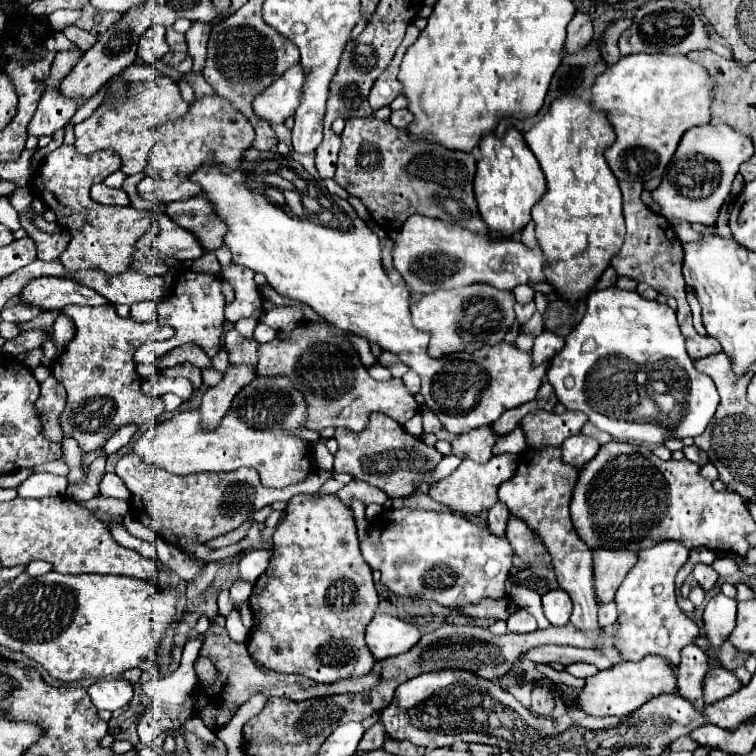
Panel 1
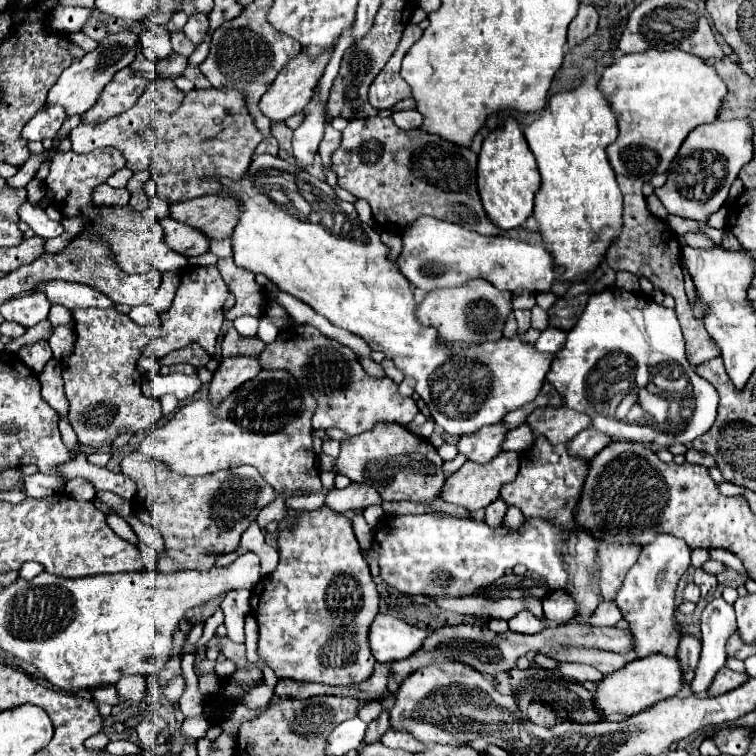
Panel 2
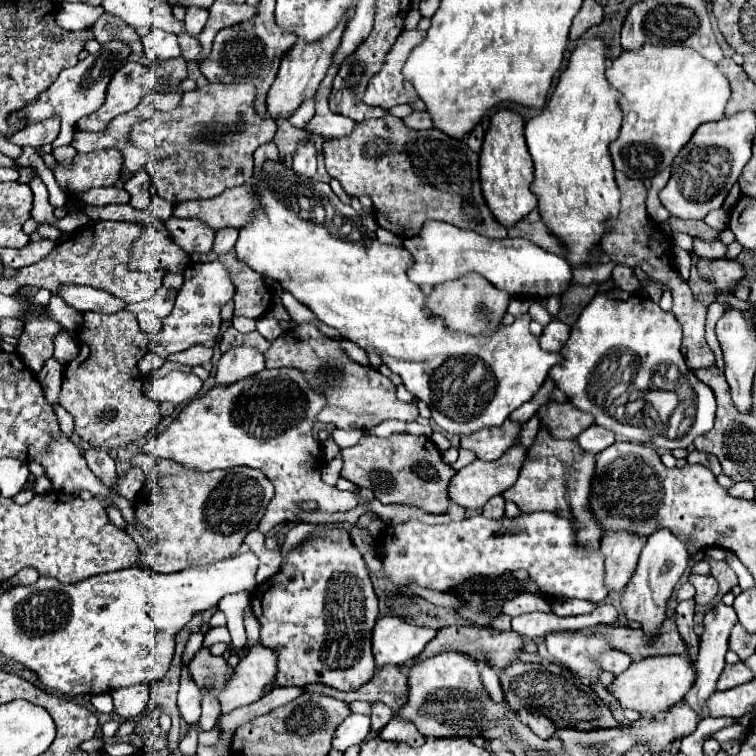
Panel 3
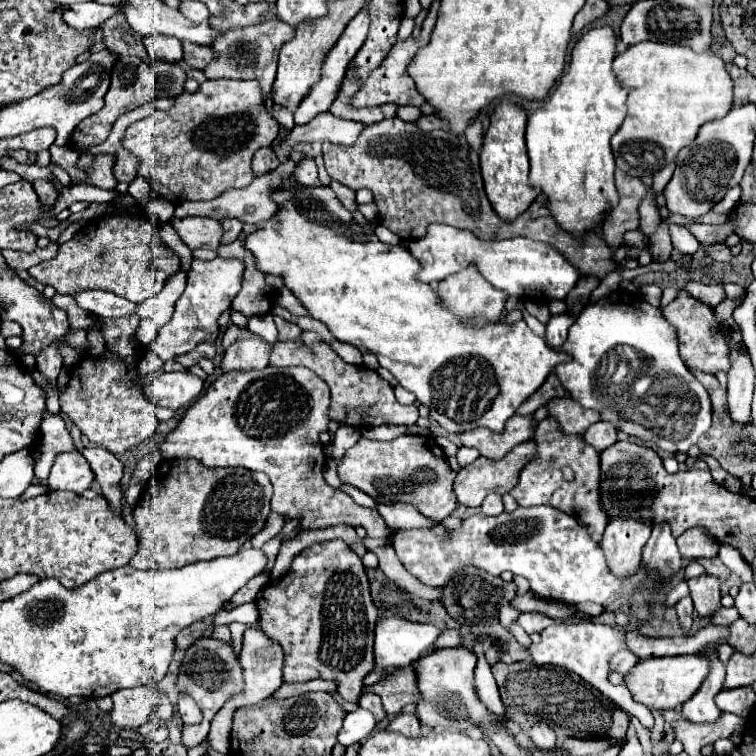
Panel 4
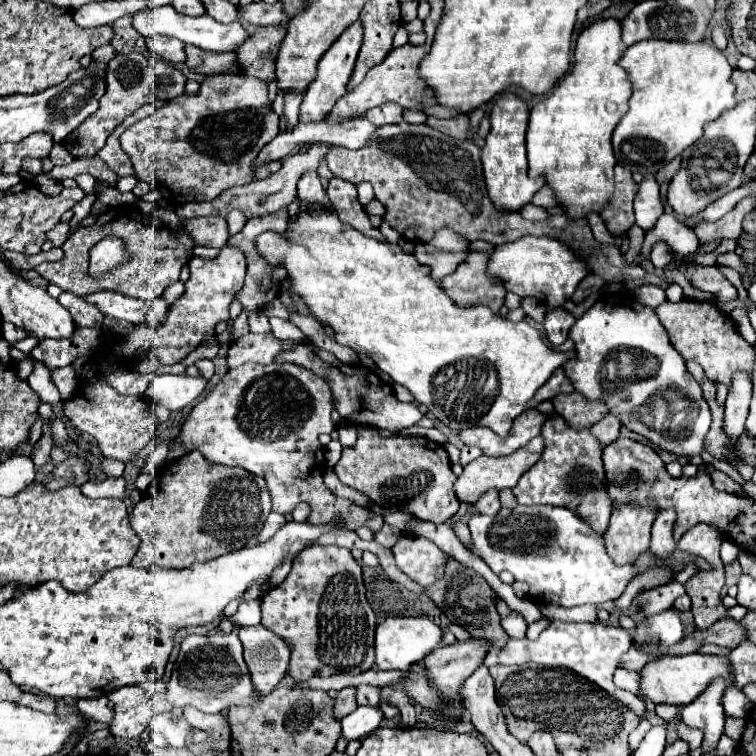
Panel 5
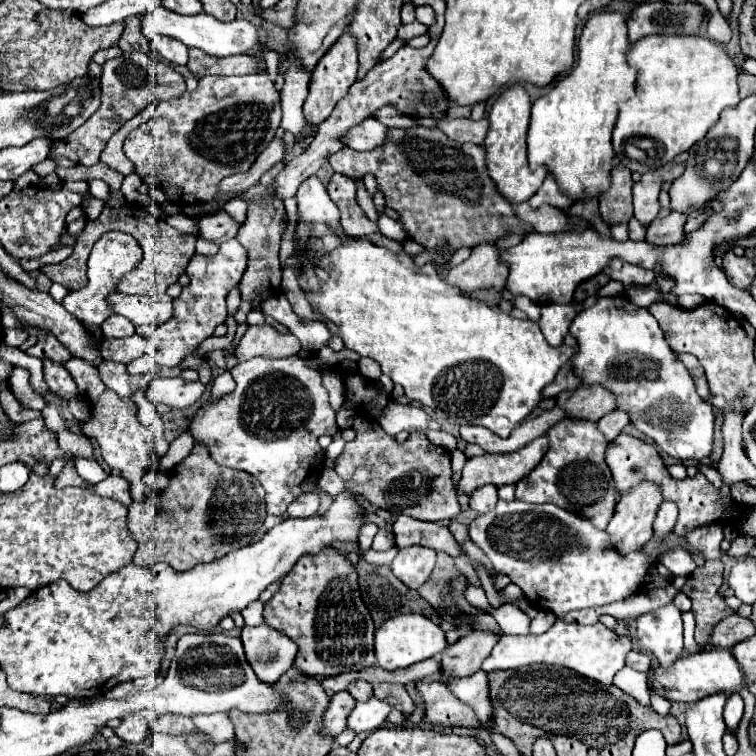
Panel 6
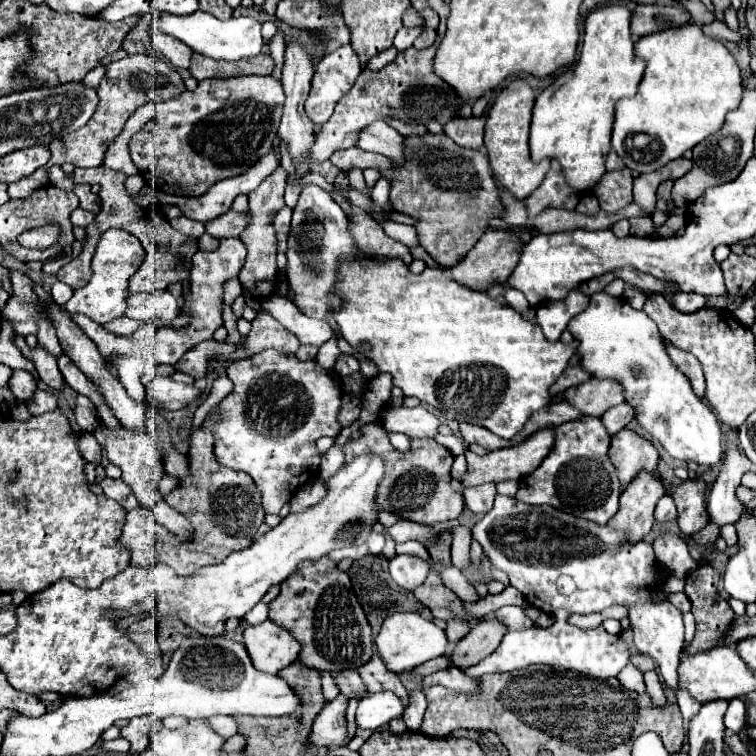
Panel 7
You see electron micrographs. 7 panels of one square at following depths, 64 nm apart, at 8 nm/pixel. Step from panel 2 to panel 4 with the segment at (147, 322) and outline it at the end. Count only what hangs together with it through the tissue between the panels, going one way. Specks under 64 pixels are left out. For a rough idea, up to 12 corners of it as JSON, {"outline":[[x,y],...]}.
{"outline":[[150,318],[140,320],[136,338],[152,344],[158,326]]}

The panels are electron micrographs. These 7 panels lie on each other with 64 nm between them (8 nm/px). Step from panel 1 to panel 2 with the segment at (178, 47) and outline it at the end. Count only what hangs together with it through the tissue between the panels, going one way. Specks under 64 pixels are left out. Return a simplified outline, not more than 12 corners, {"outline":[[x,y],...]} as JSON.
{"outline":[[172,32],[172,48],[176,54],[190,56],[194,44],[184,32]]}

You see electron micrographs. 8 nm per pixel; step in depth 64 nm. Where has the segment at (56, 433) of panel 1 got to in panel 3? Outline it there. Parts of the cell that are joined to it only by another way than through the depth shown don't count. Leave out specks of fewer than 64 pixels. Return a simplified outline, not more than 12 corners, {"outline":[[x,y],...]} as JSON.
{"outline":[[50,358],[38,372],[44,396],[58,404],[64,366]]}

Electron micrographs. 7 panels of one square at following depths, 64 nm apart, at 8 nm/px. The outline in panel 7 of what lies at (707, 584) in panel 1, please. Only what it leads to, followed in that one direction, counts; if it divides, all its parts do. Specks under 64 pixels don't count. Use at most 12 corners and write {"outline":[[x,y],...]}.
{"outline":[[700,566],[686,576],[696,616],[688,656],[720,644],[732,618],[718,594],[720,572]]}

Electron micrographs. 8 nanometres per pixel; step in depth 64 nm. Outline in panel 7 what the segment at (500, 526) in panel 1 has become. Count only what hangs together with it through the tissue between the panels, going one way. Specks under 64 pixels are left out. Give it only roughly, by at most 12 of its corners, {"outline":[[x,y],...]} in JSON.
{"outline":[[492,482],[464,490],[476,514],[488,512],[496,498]]}

